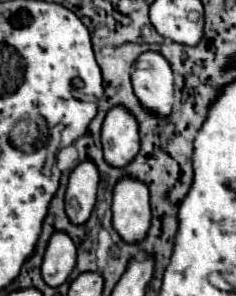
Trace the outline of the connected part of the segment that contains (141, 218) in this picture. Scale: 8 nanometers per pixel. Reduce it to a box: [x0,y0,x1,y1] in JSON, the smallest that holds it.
[113,177,151,243]

